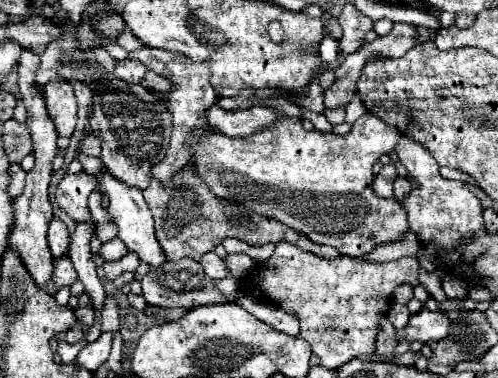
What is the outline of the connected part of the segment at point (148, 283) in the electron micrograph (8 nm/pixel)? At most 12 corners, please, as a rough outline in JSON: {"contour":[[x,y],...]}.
{"contour":[[193,259],[145,275],[157,307],[221,305],[225,297]]}

